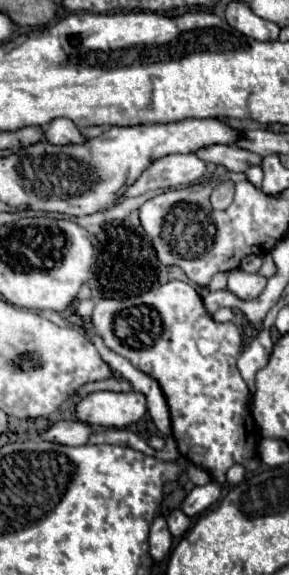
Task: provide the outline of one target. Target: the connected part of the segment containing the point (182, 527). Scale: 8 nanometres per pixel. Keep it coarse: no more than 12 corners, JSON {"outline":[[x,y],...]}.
{"outline":[[180,509],[168,515],[168,529],[180,539],[190,527],[190,519]]}

